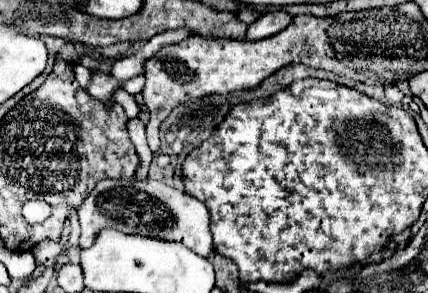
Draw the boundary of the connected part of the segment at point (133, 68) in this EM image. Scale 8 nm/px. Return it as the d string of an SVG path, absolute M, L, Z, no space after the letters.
M174 29L174 31L168 31L168 33L160 33L160 35L152 37L148 43L144 43L136 53L116 59L112 69L110 69L110 75L116 77L118 81L128 81L130 77L144 73L144 61L148 57L152 57L154 53L158 53L164 45L184 41L184 39L192 37L192 35L194 35L192 29Z

